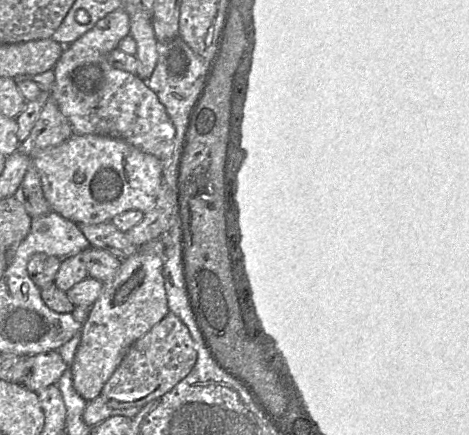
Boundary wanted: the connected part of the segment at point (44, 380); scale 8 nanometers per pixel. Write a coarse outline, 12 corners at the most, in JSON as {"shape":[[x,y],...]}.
{"shape":[[60,353],[30,357],[24,386],[38,392],[56,385],[66,369]]}

